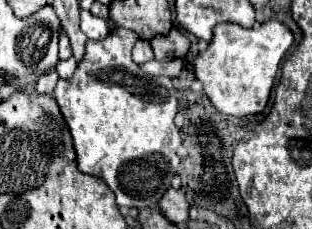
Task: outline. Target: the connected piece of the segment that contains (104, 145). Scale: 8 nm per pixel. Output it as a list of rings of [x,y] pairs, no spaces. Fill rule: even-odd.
[[[115,30],[105,40],[89,40],[85,46],[85,58],[79,62],[73,78],[59,80],[53,92],[65,122],[69,124],[77,164],[83,174],[97,176],[105,180],[105,184],[113,190],[119,206],[135,206],[135,208],[151,208],[157,206],[159,198],[171,186],[171,178],[179,170],[181,158],[177,156],[177,148],[181,146],[181,134],[173,122],[177,114],[177,98],[173,96],[173,84],[165,76],[147,76],[133,62],[131,50],[137,42],[135,32],[131,30]]]

